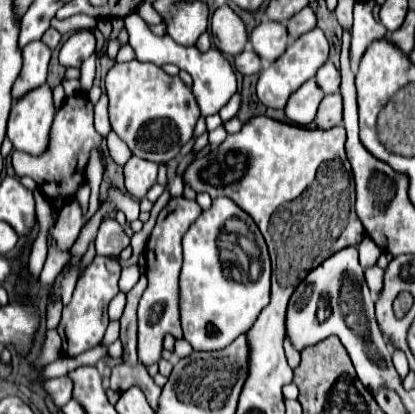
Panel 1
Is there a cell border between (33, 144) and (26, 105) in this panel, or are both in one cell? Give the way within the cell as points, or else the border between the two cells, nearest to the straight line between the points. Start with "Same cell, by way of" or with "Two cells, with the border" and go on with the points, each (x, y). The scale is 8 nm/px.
Same cell, by way of (27, 133)

